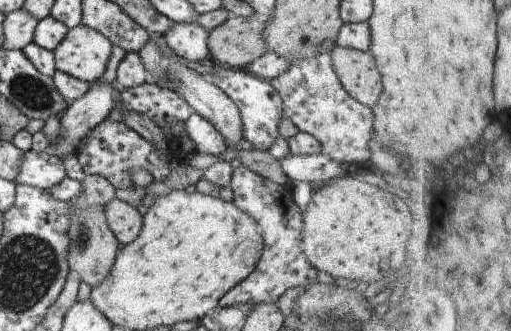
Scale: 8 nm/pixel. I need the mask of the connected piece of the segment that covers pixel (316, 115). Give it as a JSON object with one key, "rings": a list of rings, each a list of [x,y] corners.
{"rings":[[[323,53],[311,60],[302,60],[292,64],[286,73],[273,79],[270,84],[281,95],[283,101],[283,113],[290,117],[294,125],[300,131],[312,134],[321,143],[321,153],[337,161],[340,165],[356,165],[358,163],[364,169],[370,162],[370,139],[374,137],[373,108],[354,99],[339,82],[334,71],[330,53]]]}

